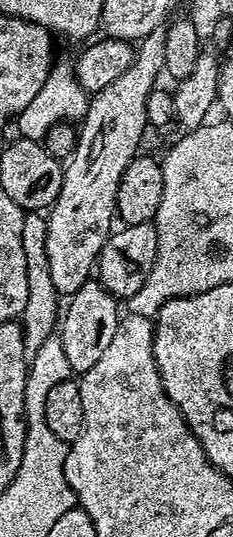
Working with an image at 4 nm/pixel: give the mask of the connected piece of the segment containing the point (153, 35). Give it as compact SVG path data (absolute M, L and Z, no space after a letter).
M165 28L152 31L141 41L137 42L132 67L124 71L118 79L108 83L104 91L93 94L89 98L86 107L86 116L81 118L82 130L78 133L78 142L74 145L74 154L70 162L65 162L62 171L62 186L60 195L54 200L46 217L46 262L48 263L48 275L52 275L52 287L59 295L69 295L80 291L86 281L91 280L95 272L98 256L104 247L104 243L110 238L110 234L116 225L116 210L118 208L118 188L122 182L124 171L128 163L139 156L142 145L142 136L148 130L146 119L146 104L148 95L156 88L154 81L165 70L164 63L164 39Z

